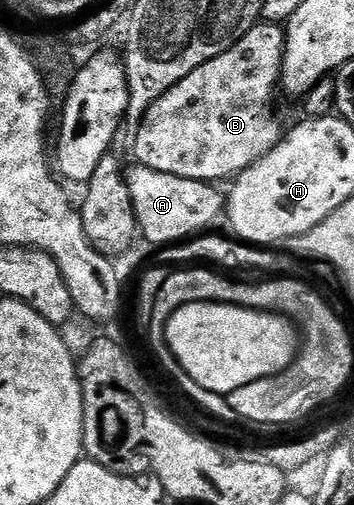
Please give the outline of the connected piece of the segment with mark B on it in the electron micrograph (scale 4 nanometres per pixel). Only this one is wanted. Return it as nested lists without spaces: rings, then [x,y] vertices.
[[[261,21],[250,29],[250,33],[246,33],[246,37],[242,37],[242,41],[238,41],[233,47],[226,49],[226,53],[214,57],[214,61],[206,61],[206,65],[198,65],[198,69],[194,69],[194,73],[190,73],[190,77],[182,77],[182,81],[178,81],[178,85],[174,85],[166,94],[162,97],[158,97],[158,101],[154,101],[154,105],[150,105],[146,117],[140,122],[139,127],[135,130],[135,162],[139,164],[139,166],[149,167],[158,173],[170,173],[174,177],[182,177],[183,179],[193,179],[194,181],[215,184],[217,181],[220,181],[216,179],[229,178],[228,180],[231,180],[233,177],[240,175],[246,168],[254,165],[266,153],[270,153],[270,149],[274,149],[282,138],[280,123],[276,120],[275,113],[272,112],[272,102],[276,99],[276,87],[278,91],[284,73],[285,34],[285,28],[281,26],[281,24]]]

